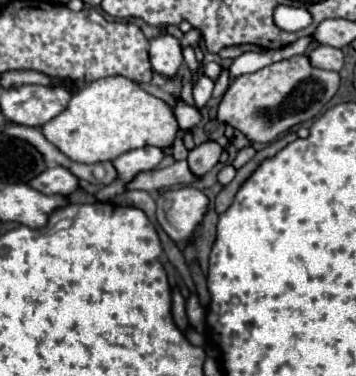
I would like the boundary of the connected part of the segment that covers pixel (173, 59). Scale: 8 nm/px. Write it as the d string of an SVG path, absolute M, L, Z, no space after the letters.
M162 34L150 42L150 64L154 72L172 78L176 76L182 62L182 46L170 34Z

